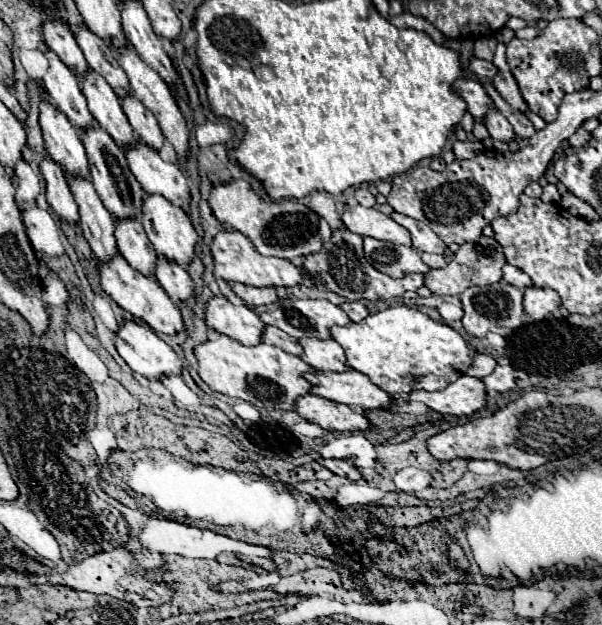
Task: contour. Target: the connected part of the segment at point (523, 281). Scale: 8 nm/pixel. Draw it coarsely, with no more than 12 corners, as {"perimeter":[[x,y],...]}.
{"perimeter":[[513,265],[503,267],[507,283],[527,289],[533,285],[531,277]]}

